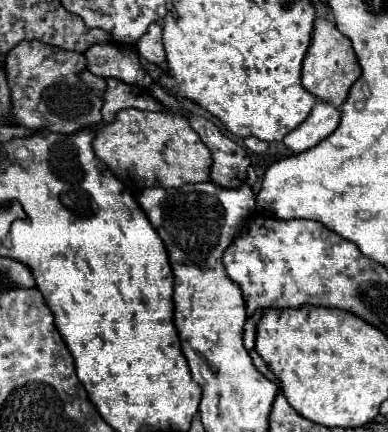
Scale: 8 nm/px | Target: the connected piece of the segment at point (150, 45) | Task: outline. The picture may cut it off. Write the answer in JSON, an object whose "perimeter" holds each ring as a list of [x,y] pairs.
{"perimeter":[[[152,23],[148,33],[138,41],[138,53],[142,57],[146,57],[150,63],[160,65],[166,59],[164,53],[164,45],[162,45],[162,25],[160,23]]]}

